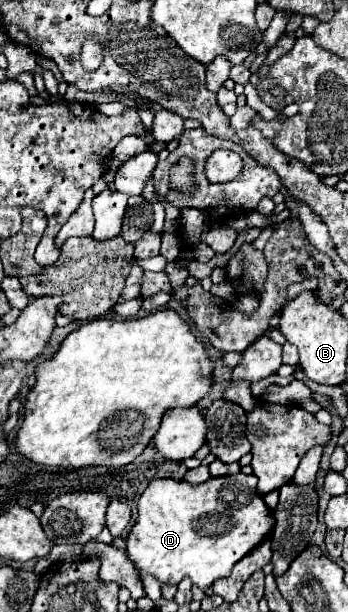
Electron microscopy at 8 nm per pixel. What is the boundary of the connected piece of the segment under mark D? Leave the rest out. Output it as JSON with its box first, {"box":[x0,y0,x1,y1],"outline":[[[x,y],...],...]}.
{"box":[126,473,274,589],"outline":[[[238,473],[238,475],[230,475],[230,477],[214,477],[214,479],[208,479],[206,483],[200,483],[200,485],[190,485],[186,481],[176,481],[176,479],[154,479],[146,491],[140,495],[138,499],[138,517],[136,517],[136,523],[134,527],[130,529],[128,537],[126,537],[126,557],[132,561],[134,569],[138,571],[140,577],[144,575],[152,575],[156,577],[160,583],[168,583],[168,585],[178,585],[184,577],[190,577],[192,583],[200,589],[206,589],[210,587],[216,579],[220,577],[228,577],[234,563],[240,561],[246,553],[250,553],[262,539],[266,539],[266,535],[270,535],[274,527],[274,517],[272,513],[268,511],[268,507],[264,505],[262,497],[256,493],[256,477],[254,475],[244,475],[244,473]]]}

